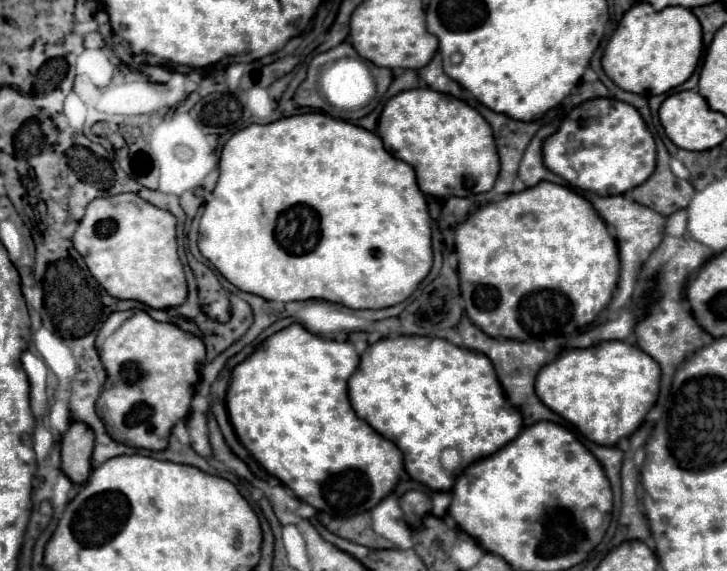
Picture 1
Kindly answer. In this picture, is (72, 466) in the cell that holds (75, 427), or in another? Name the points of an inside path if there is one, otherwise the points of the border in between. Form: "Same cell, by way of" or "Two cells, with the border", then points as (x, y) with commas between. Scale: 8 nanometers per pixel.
Same cell, by way of (70, 447)

